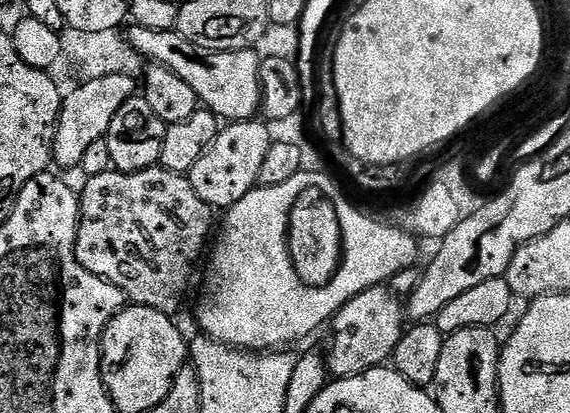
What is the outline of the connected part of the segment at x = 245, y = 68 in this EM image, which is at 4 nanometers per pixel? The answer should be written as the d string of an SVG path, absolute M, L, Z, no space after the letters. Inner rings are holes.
M132 25L130 29L125 34L128 46L148 63L169 68L169 72L177 72L177 76L181 76L181 80L185 80L185 84L197 92L200 103L219 119L228 123L249 122L260 113L263 105L259 75L261 58L255 55L254 49L204 52L197 48L197 44L189 44L189 40L185 40L185 36L181 36L176 29L153 32L150 28L137 25Z

